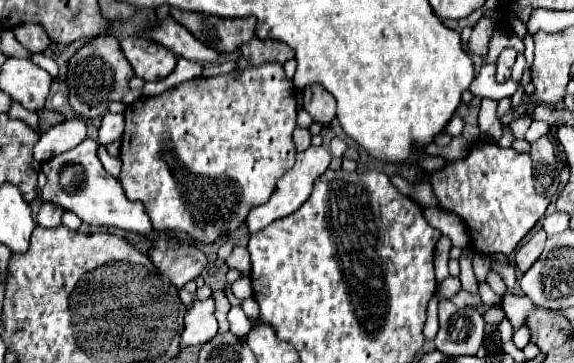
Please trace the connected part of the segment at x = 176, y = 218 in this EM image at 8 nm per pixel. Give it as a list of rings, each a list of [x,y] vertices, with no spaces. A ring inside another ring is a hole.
[[[267,62],[259,68],[245,66],[239,78],[233,78],[233,74],[195,78],[159,96],[141,96],[125,110],[119,182],[129,200],[143,202],[153,228],[159,234],[185,232],[199,244],[213,244],[221,234],[237,230],[253,206],[265,204],[273,194],[277,180],[293,168],[297,154],[293,148],[293,130],[297,128],[295,118],[295,86],[287,80],[283,64],[277,62]]]

